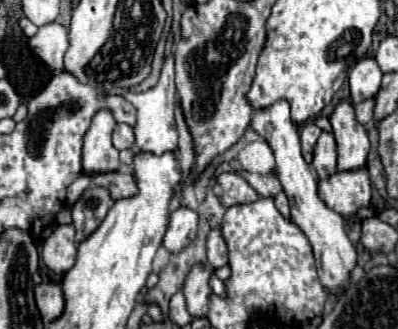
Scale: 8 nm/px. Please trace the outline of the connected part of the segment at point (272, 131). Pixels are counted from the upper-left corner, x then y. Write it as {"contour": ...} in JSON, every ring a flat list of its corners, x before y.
{"contour":[[277,101,275,105,271,105,267,109,255,109,251,113,251,125,249,127,269,143,273,153,277,153,279,181,283,185,283,191,289,197,291,221,299,225,299,229,307,235,307,239,313,247,315,261,317,261,317,273,319,273,323,287,331,293,343,291,345,285,349,283,351,269,357,265,357,253,355,253,353,243,347,237,345,219,339,213,335,213,331,207,327,207,323,203,323,199,319,197,319,189,317,189,319,179,315,177,315,171,311,169,311,165,301,155,299,131,295,127,295,123,291,121,289,103]]}

